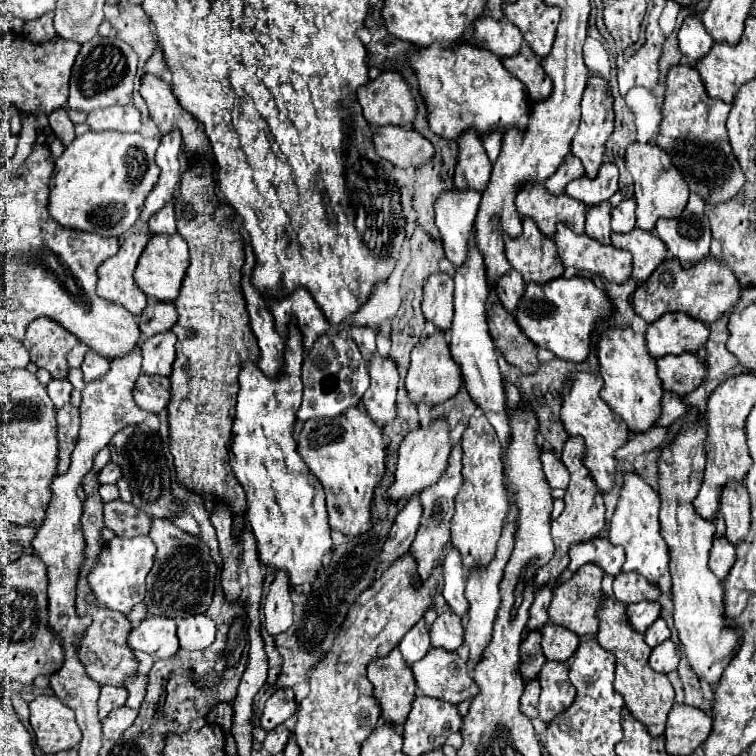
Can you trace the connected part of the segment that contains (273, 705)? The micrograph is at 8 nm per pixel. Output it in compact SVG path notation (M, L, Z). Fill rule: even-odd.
M276 689L274 695L264 705L264 711L260 715L260 727L264 731L270 731L276 725L284 723L294 711L296 711L296 701L292 689Z

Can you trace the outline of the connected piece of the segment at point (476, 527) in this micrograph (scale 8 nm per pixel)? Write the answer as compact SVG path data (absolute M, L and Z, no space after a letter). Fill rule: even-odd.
M470 417L462 433L462 477L464 483L454 499L456 513L452 517L450 541L458 547L466 569L470 565L482 565L494 557L494 541L498 541L498 529L508 513L508 491L504 485L504 467L500 461L502 447L492 425L486 417Z

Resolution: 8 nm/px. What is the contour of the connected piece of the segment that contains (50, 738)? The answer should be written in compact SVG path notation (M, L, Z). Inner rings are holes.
M40 695L30 703L30 725L36 735L36 745L46 755L74 749L82 737L74 711L54 695Z

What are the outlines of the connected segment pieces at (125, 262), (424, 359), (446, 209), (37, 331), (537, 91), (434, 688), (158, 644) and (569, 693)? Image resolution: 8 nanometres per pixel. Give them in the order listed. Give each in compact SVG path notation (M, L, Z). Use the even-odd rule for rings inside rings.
M128 235L120 251L98 267L98 295L110 303L122 305L132 315L140 315L146 307L146 295L132 277L146 243L148 235Z
M434 331L430 337L420 341L412 349L410 369L406 375L406 391L408 391L408 399L412 403L416 403L416 405L418 403L430 403L430 405L444 403L446 399L450 399L458 393L460 385L462 385L460 369L458 369L458 363L454 363L454 359L450 357L450 349L446 345L444 333Z
M452 189L440 193L434 203L436 227L442 237L446 257L454 267L462 265L468 253L468 237L472 235L480 193L474 189Z
M48 317L34 319L24 337L24 347L28 349L32 363L50 371L54 379L66 379L66 353L74 345L78 345L78 339Z
M524 43L518 51L518 55L514 57L502 57L502 65L514 75L518 77L526 91L528 97L532 101L536 99L546 99L552 91L552 81L548 79L548 75L544 73L540 59L534 55L534 51Z
M430 649L424 659L412 665L418 689L440 701L460 703L466 699L474 699L478 687L468 673L466 661L458 657L458 653L450 653L446 649Z
M146 617L136 629L130 631L130 647L144 651L154 659L170 659L178 651L174 619Z
M546 661L542 671L538 673L538 683L542 687L538 717L544 723L550 723L574 701L574 687L568 679L568 665L558 661Z

